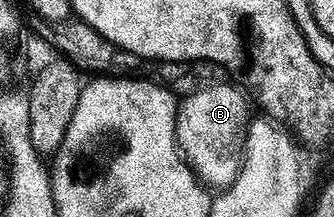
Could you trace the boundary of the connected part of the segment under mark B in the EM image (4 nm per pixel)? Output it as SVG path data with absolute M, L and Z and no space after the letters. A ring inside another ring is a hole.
M213 84L201 87L204 89L181 101L175 139L183 159L199 181L205 187L224 190L233 184L241 168L252 113L247 97L239 87Z

